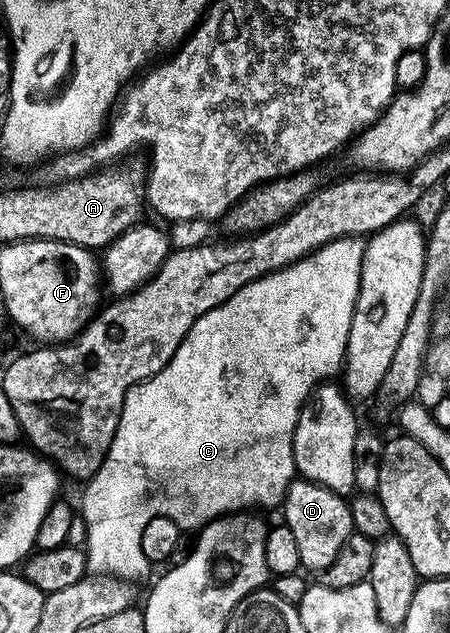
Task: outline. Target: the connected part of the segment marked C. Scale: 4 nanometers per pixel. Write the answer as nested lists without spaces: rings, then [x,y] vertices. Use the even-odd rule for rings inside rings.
[[[362,237],[358,238],[339,238],[336,242],[325,244],[319,250],[314,250],[312,254],[307,255],[300,262],[295,262],[291,266],[287,266],[283,270],[278,270],[272,274],[266,274],[264,278],[253,280],[249,284],[245,284],[245,288],[241,288],[233,296],[229,296],[229,300],[225,300],[225,304],[221,304],[217,308],[213,308],[209,312],[205,312],[205,316],[201,316],[194,324],[193,328],[189,328],[189,332],[185,336],[185,340],[181,340],[181,344],[177,348],[177,352],[173,352],[173,356],[169,360],[169,364],[165,368],[161,368],[161,372],[152,374],[150,378],[146,378],[143,382],[139,382],[132,390],[128,390],[125,396],[125,404],[121,408],[121,420],[117,424],[117,432],[113,436],[113,444],[109,444],[109,452],[105,456],[105,460],[101,464],[101,468],[97,468],[97,472],[86,483],[87,486],[83,490],[83,514],[81,510],[81,526],[87,529],[87,542],[85,541],[85,549],[87,551],[87,569],[92,575],[102,576],[104,578],[121,578],[124,581],[135,582],[139,574],[143,574],[149,569],[149,563],[145,552],[141,552],[141,532],[145,532],[145,524],[149,524],[149,520],[153,520],[157,516],[165,516],[169,520],[173,520],[184,531],[198,531],[207,525],[208,522],[214,522],[217,518],[222,518],[224,514],[232,512],[243,512],[248,508],[259,508],[255,506],[275,506],[282,507],[283,500],[287,496],[287,490],[291,487],[293,479],[296,477],[295,461],[293,460],[293,432],[297,428],[297,420],[299,413],[308,398],[315,391],[316,386],[320,385],[324,380],[331,380],[342,371],[343,360],[347,356],[347,341],[349,340],[349,328],[351,321],[355,315],[355,305],[357,304],[357,296],[359,295],[359,281],[361,280],[361,264],[363,263],[363,247],[365,245]]]

